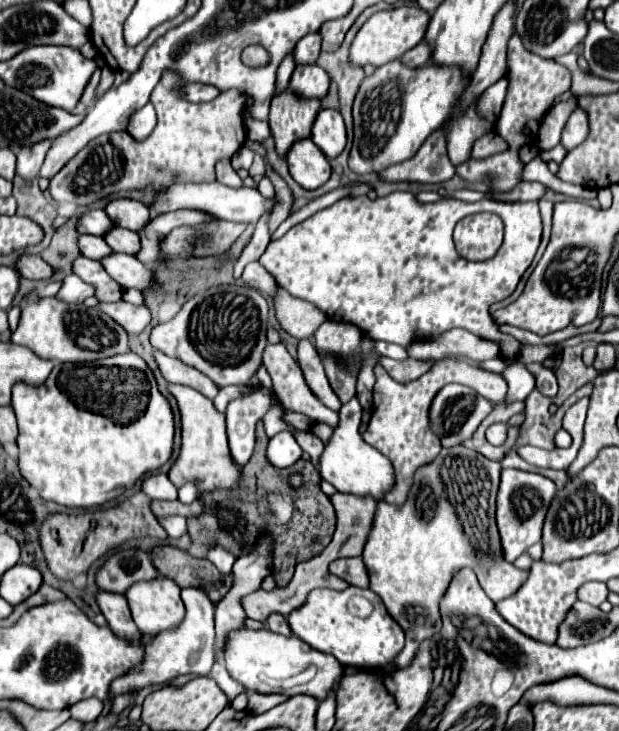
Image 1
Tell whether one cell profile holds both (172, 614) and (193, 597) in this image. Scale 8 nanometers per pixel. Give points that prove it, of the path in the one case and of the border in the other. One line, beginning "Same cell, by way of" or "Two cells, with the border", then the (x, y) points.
Two cells, with the border (156, 637), (162, 632), (167, 632), (169, 629), (176, 629), (177, 625), (180, 625), (181, 621), (184, 620), (185, 606), (181, 597), (181, 589)

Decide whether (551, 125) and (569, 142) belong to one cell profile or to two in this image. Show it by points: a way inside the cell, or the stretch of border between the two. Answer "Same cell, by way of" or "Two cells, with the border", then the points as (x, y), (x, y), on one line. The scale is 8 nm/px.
Two cells, with the border (560, 143), (564, 126), (567, 124), (568, 118), (572, 115), (572, 112), (575, 111), (577, 105)

